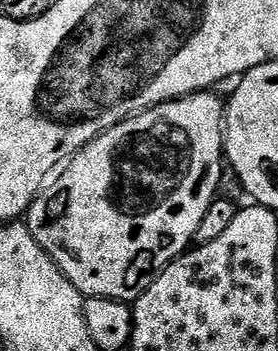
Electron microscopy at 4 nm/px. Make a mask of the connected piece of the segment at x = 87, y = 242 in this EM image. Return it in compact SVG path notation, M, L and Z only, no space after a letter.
M212 91L191 93L189 97L179 97L177 101L167 101L161 105L155 105L152 109L145 109L144 112L129 117L122 124L108 129L102 136L94 139L86 148L71 158L63 172L51 183L45 184L44 188L40 190L40 194L34 199L32 206L28 208L26 214L28 230L34 235L36 242L50 255L53 263L64 272L70 279L70 283L74 283L76 290L84 294L85 298L109 297L115 301L135 303L151 287L156 276L195 242L198 223L202 223L202 215L206 215L210 203L217 200L220 177L226 168L224 155L226 105L223 100L219 101L215 97L216 95Z

